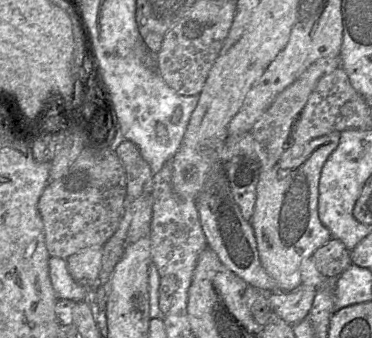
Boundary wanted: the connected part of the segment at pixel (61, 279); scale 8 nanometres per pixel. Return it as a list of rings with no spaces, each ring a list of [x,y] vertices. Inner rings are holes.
[[[51,257],[49,259],[49,275],[58,300],[69,299],[83,302],[89,297],[89,290],[71,277],[66,260]]]

